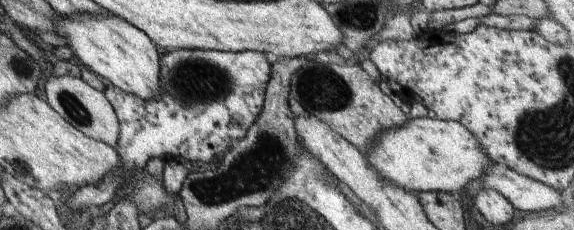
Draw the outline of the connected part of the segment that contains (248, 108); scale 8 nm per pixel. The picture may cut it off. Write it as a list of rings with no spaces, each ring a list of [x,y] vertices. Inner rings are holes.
[[[178,49],[178,50],[167,50],[165,54],[161,55],[160,59],[161,71],[160,71],[160,88],[159,93],[155,100],[152,99],[140,99],[136,96],[132,96],[127,92],[124,92],[121,88],[114,86],[112,83],[107,83],[105,89],[103,90],[104,96],[109,100],[109,103],[114,107],[115,113],[117,114],[119,120],[119,137],[115,144],[115,149],[117,155],[120,157],[120,164],[122,169],[117,171],[112,171],[106,174],[106,176],[98,181],[95,185],[82,185],[69,199],[64,199],[60,204],[61,212],[66,212],[67,214],[81,210],[83,206],[88,206],[93,210],[96,207],[101,207],[104,203],[112,200],[116,194],[118,188],[131,180],[131,176],[135,171],[145,170],[148,160],[152,158],[166,158],[172,154],[172,156],[184,156],[188,160],[202,160],[202,162],[208,162],[214,158],[215,154],[220,154],[224,150],[230,150],[230,148],[235,144],[236,141],[243,139],[248,132],[248,129],[256,122],[259,114],[262,112],[263,104],[265,101],[265,90],[267,89],[267,84],[271,75],[271,64],[267,61],[266,54],[258,51],[242,51],[239,53],[233,53],[230,51],[211,51],[211,50],[190,50],[190,49]]]

